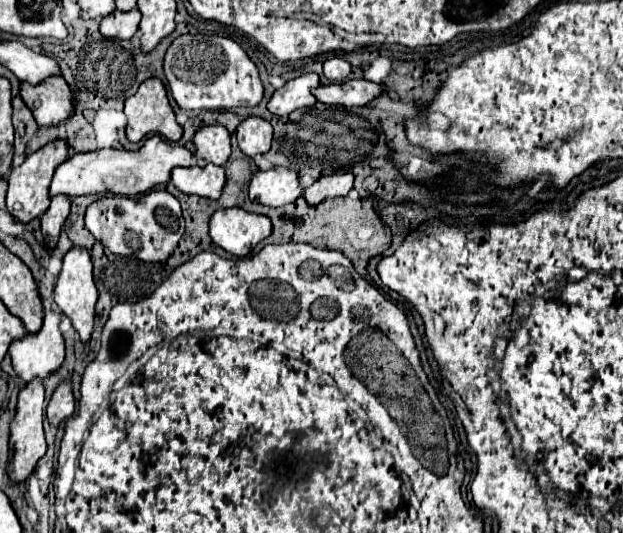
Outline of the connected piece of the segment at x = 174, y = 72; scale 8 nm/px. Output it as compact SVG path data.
M181 35L165 55L165 75L181 109L233 109L255 107L263 99L263 81L257 65L229 37L221 35Z

